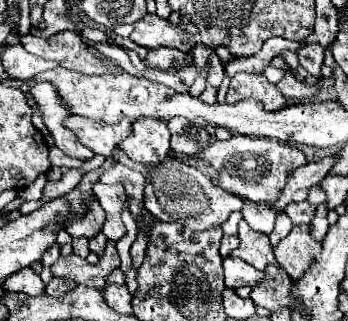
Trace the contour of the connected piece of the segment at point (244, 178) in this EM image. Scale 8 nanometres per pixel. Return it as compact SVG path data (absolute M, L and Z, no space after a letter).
M234 134L230 140L218 140L212 146L200 150L194 158L210 162L220 172L220 186L230 194L238 194L252 202L274 203L286 186L286 174L306 164L304 154L288 144L274 142L270 138L250 138Z

